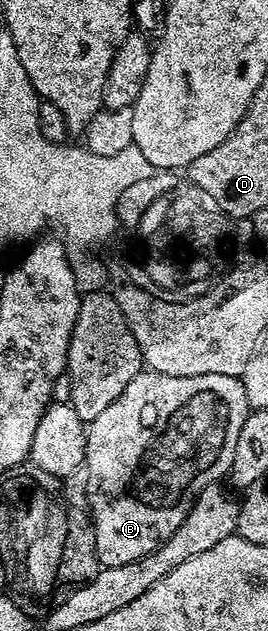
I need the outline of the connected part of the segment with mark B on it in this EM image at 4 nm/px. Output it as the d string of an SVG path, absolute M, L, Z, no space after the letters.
M143 370L136 374L136 378L132 378L132 382L128 382L124 394L120 394L120 398L116 398L116 402L112 402L112 406L108 406L108 410L103 410L95 420L89 421L86 429L85 467L90 469L90 487L93 496L88 512L92 517L94 537L96 538L96 554L102 568L128 566L128 562L136 562L140 558L152 554L165 540L172 538L172 534L176 534L176 530L192 510L198 495L209 484L219 483L229 473L232 466L232 454L236 454L236 442L240 438L240 426L244 426L246 415L251 410L246 391L239 377L228 374L173 376L172 374L160 374L153 370Z

